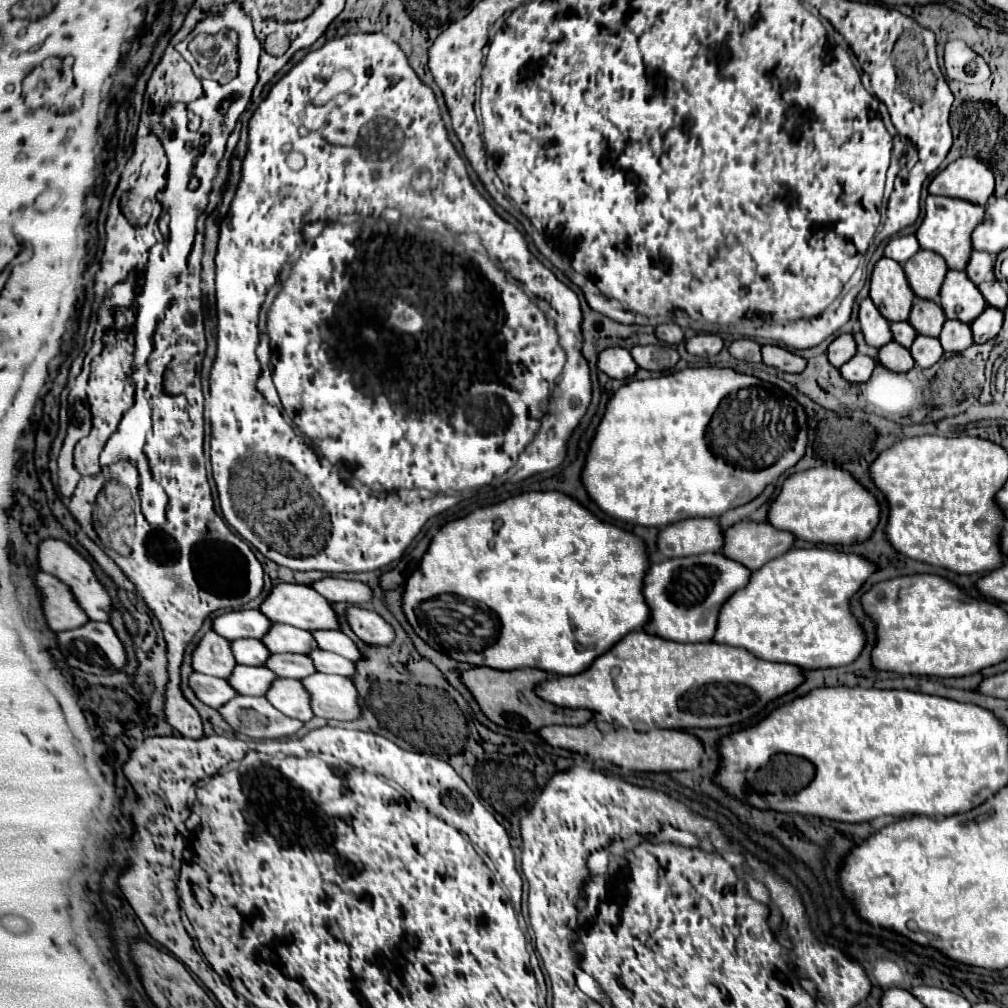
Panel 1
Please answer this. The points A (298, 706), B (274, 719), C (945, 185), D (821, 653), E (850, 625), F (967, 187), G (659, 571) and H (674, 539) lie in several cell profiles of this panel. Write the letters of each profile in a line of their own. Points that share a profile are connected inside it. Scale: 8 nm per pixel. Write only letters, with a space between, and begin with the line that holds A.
A
B
C F
D E
G
H

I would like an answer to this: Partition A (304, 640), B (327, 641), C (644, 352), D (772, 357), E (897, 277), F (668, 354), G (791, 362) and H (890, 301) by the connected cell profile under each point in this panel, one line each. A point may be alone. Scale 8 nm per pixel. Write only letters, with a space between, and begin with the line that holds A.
A
B
C F
D G
E H

